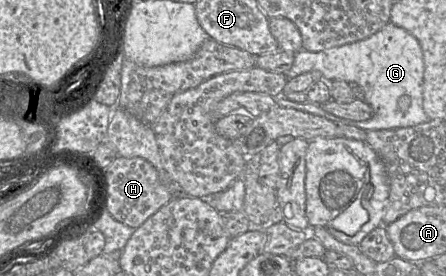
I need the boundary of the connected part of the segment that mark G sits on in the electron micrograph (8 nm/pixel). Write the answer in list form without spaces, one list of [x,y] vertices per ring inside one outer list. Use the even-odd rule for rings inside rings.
[[[389,22],[373,35],[360,41],[318,52],[301,49],[295,53],[290,70],[284,73],[291,79],[302,73],[318,72],[320,78],[327,82],[344,80],[357,83],[364,90],[363,100],[374,110],[374,115],[369,120],[340,118],[325,111],[322,104],[310,101],[299,103],[285,97],[274,98],[281,107],[308,112],[334,121],[337,125],[352,125],[365,131],[411,127],[430,120],[423,108],[424,70],[423,51],[418,40],[405,29]],[[402,95],[411,98],[411,105],[407,111],[401,111],[398,107],[398,99]]]

